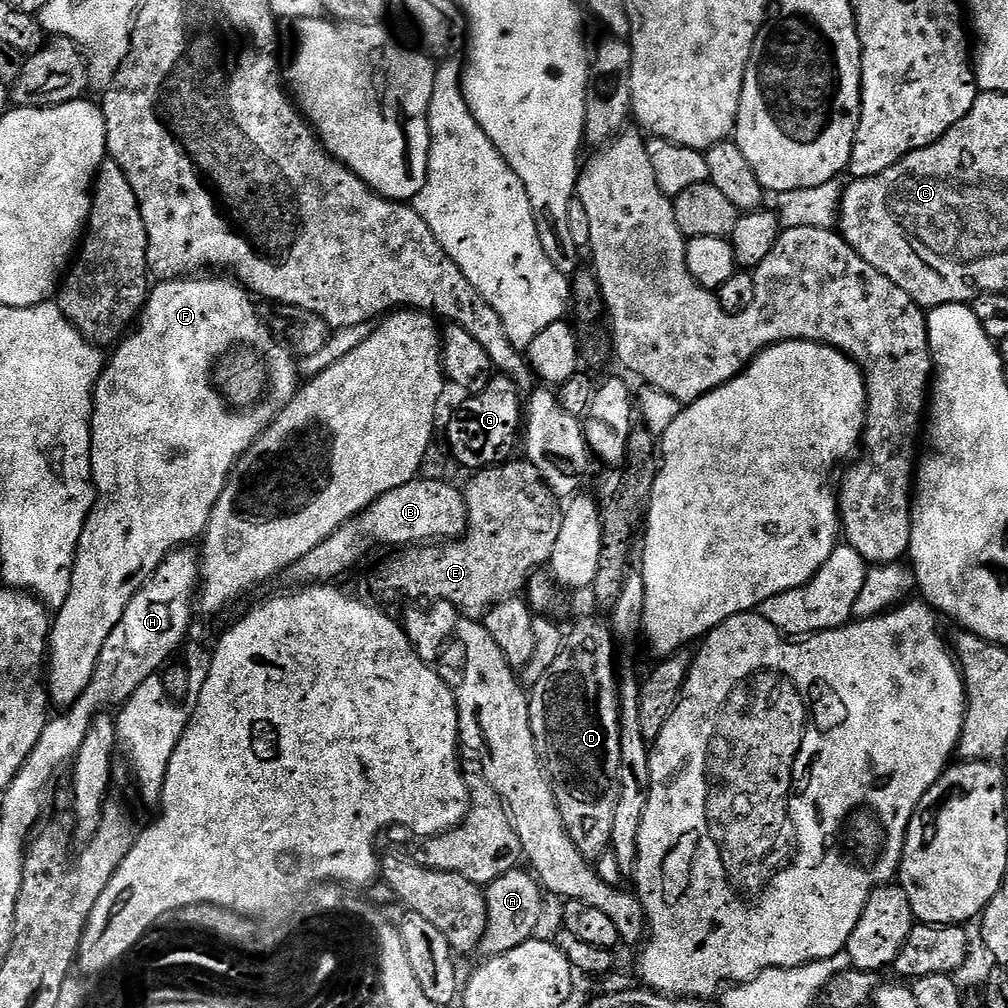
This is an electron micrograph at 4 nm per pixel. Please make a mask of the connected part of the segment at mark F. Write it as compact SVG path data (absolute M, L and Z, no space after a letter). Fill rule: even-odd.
M177 278L160 280L149 291L148 299L135 325L136 333L125 335L119 341L117 350L104 365L104 373L98 378L96 392L92 396L92 482L96 489L96 503L88 515L87 522L76 547L76 561L72 567L70 594L66 602L55 613L50 624L50 655L46 660L46 687L53 705L67 706L73 704L90 684L94 676L94 666L98 654L110 638L110 630L118 626L130 598L134 598L139 588L159 568L168 553L181 546L191 545L191 540L199 541L210 522L210 514L222 494L232 467L240 461L246 449L272 425L272 420L292 401L298 391L298 364L293 353L276 341L276 336L264 324L260 312L256 309L257 301L243 284L235 279L200 280L204 278Z

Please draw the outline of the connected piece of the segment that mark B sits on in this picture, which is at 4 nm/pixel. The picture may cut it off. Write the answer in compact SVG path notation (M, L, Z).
M417 478L382 494L360 514L346 521L326 542L314 546L306 558L298 558L288 569L287 579L297 580L300 586L317 582L332 582L343 572L358 563L371 548L379 544L400 544L399 546L423 546L429 542L447 542L464 535L468 529L468 507L463 491L447 484L444 480L424 480Z

